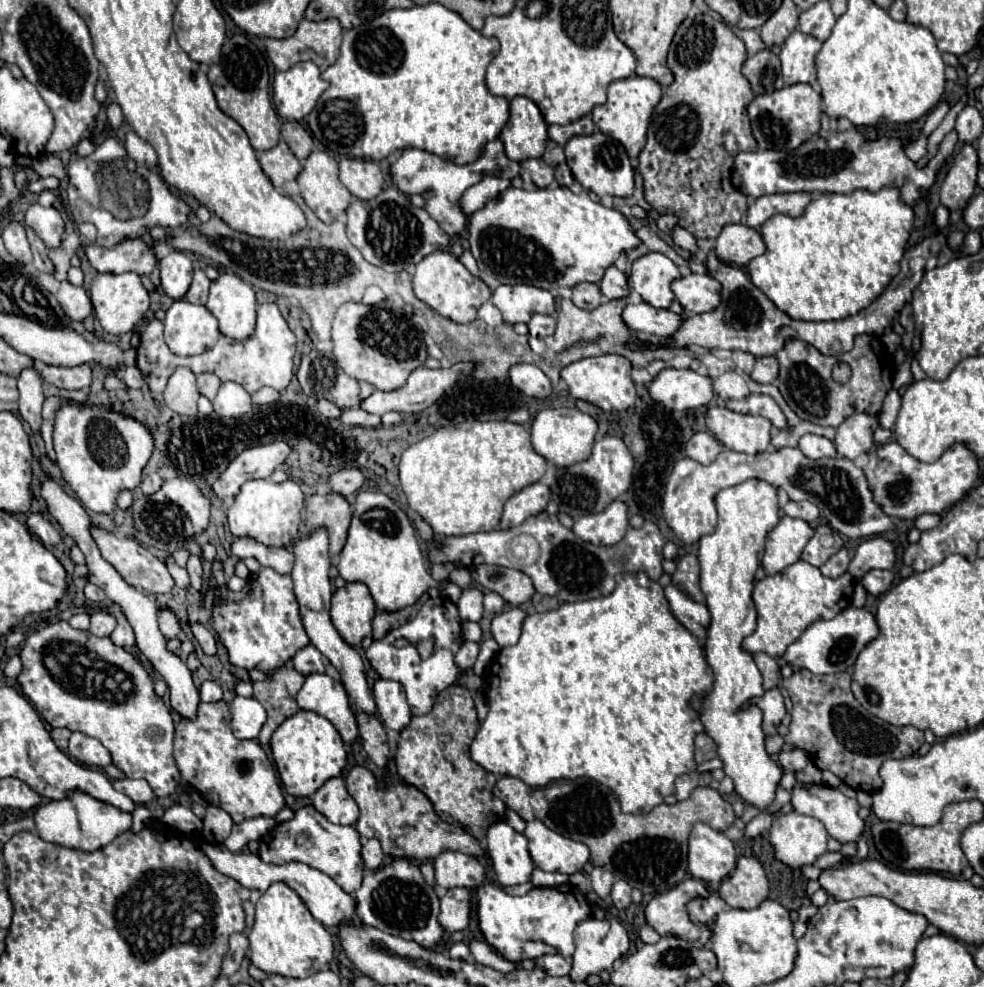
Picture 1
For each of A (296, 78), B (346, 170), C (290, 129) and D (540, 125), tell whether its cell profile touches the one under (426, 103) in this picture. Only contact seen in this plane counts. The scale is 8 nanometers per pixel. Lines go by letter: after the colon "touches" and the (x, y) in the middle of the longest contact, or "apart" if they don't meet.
A: touches (321, 93)
B: touches (361, 157)
C: touches (309, 132)
D: touches (507, 121)

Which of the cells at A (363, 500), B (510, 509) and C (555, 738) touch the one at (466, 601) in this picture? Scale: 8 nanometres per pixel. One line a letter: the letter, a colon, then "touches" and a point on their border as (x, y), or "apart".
A: touches (459, 596)
B: apart
C: apart

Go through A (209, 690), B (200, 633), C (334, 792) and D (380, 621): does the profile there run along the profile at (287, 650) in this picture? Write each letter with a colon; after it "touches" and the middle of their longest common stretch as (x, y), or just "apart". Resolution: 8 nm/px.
A: apart
B: touches (216, 637)
C: apart
D: apart

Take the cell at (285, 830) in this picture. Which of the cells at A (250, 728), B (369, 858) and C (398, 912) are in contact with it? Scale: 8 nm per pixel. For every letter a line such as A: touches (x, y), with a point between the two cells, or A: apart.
A: apart
B: touches (360, 855)
C: touches (361, 882)

